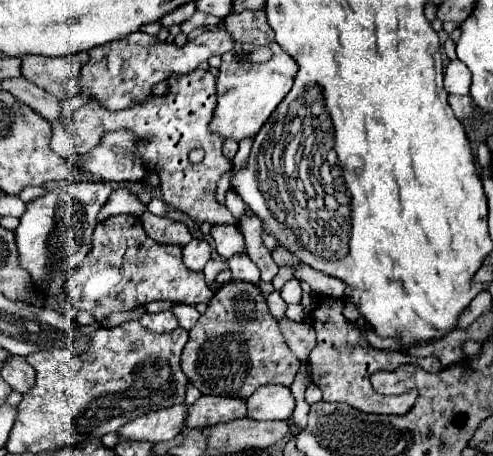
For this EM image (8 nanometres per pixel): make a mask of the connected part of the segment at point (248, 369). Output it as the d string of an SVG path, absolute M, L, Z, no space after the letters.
M237 280L223 284L215 292L215 296L207 306L207 312L189 330L189 340L181 354L181 370L187 374L193 386L201 390L201 394L235 396L235 398L249 398L263 384L291 386L299 370L299 364L301 364L299 358L293 356L291 348L287 348L287 342L283 340L283 334L279 332L277 320L269 314L261 290L251 282L237 282Z

